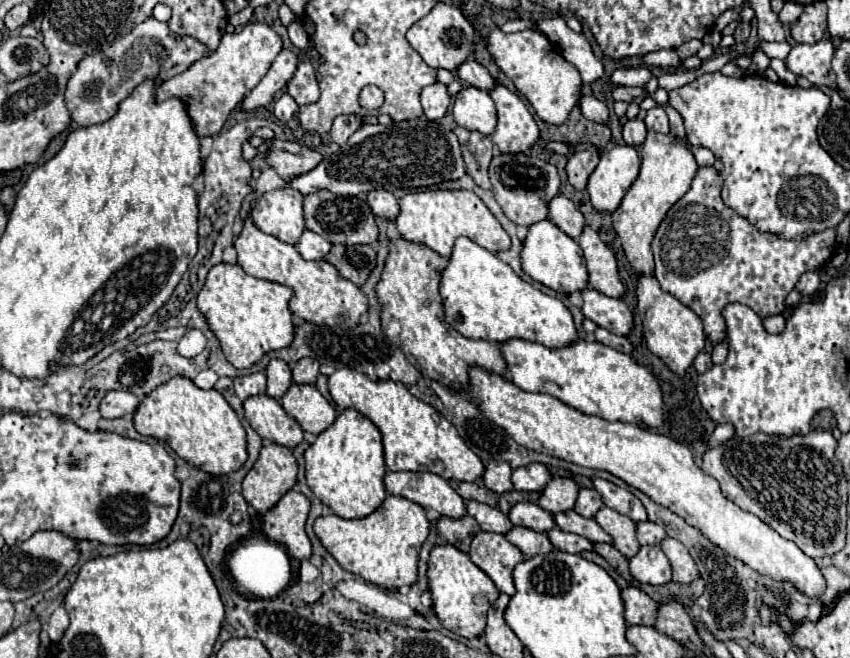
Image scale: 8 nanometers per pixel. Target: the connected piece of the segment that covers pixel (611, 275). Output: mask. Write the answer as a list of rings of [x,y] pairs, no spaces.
[[[584,225],[584,231],[578,237],[578,245],[582,247],[586,259],[588,285],[608,297],[622,297],[624,285],[618,277],[614,253],[602,243],[598,233],[588,225]]]

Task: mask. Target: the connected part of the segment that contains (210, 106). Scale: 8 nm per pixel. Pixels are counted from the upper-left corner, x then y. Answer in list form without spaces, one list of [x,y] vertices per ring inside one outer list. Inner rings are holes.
[[[248,23],[244,25],[240,31],[228,35],[224,33],[222,41],[220,41],[220,47],[208,55],[208,57],[202,57],[200,61],[192,63],[184,73],[178,73],[176,77],[170,77],[166,79],[158,89],[156,89],[156,101],[164,101],[168,97],[178,97],[186,103],[186,111],[188,111],[188,117],[194,125],[194,131],[198,137],[216,137],[222,129],[222,125],[226,123],[230,111],[246,97],[248,91],[252,91],[260,79],[268,73],[272,61],[276,59],[276,55],[282,51],[282,39],[278,37],[278,33],[274,29],[270,29],[268,25],[260,25],[260,23]]]

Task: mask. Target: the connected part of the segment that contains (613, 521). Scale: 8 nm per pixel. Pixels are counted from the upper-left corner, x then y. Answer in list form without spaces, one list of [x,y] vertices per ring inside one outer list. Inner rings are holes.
[[[602,507],[600,513],[596,513],[596,523],[612,537],[612,545],[626,557],[636,555],[640,549],[640,543],[636,541],[636,523],[620,513],[616,513],[610,507]]]

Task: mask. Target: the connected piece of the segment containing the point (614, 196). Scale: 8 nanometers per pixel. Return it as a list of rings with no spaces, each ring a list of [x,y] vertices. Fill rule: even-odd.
[[[616,145],[612,151],[604,153],[600,157],[598,167],[594,169],[594,173],[588,179],[588,195],[590,195],[592,205],[598,211],[610,211],[610,213],[616,211],[616,207],[620,205],[622,197],[626,195],[630,185],[636,181],[638,173],[640,173],[640,157],[638,157],[638,151],[634,147],[630,147],[630,145]]]

